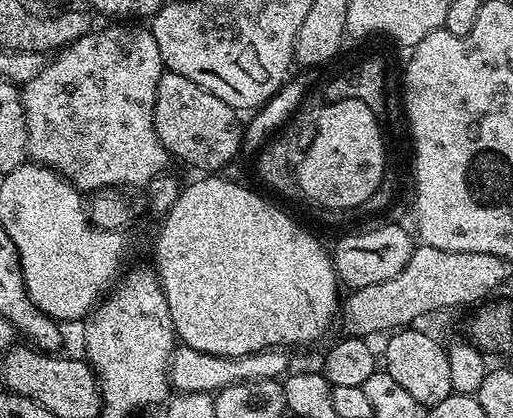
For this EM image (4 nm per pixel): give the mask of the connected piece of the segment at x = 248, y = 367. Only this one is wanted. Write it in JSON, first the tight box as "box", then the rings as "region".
{"box":[169,345,290,393],"region":[[[181,345],[174,350],[173,360],[169,362],[169,381],[172,390],[177,393],[216,393],[236,383],[260,379],[280,380],[290,370],[289,355],[288,350],[269,347],[265,351],[227,359],[209,353],[199,353],[195,349]]]}

